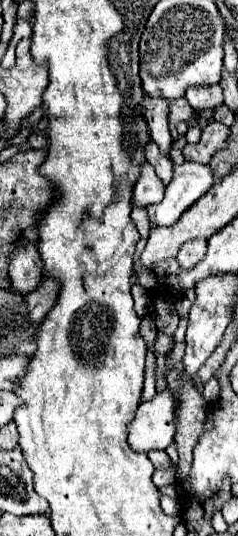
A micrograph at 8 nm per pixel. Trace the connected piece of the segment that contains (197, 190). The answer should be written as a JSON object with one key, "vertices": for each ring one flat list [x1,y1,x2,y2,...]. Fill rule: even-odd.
{"vertices":[[184,162,174,166,174,178,166,186,166,196,160,204,148,206,148,218,156,226,172,226,180,216,202,198,214,184,214,174,208,166]]}

